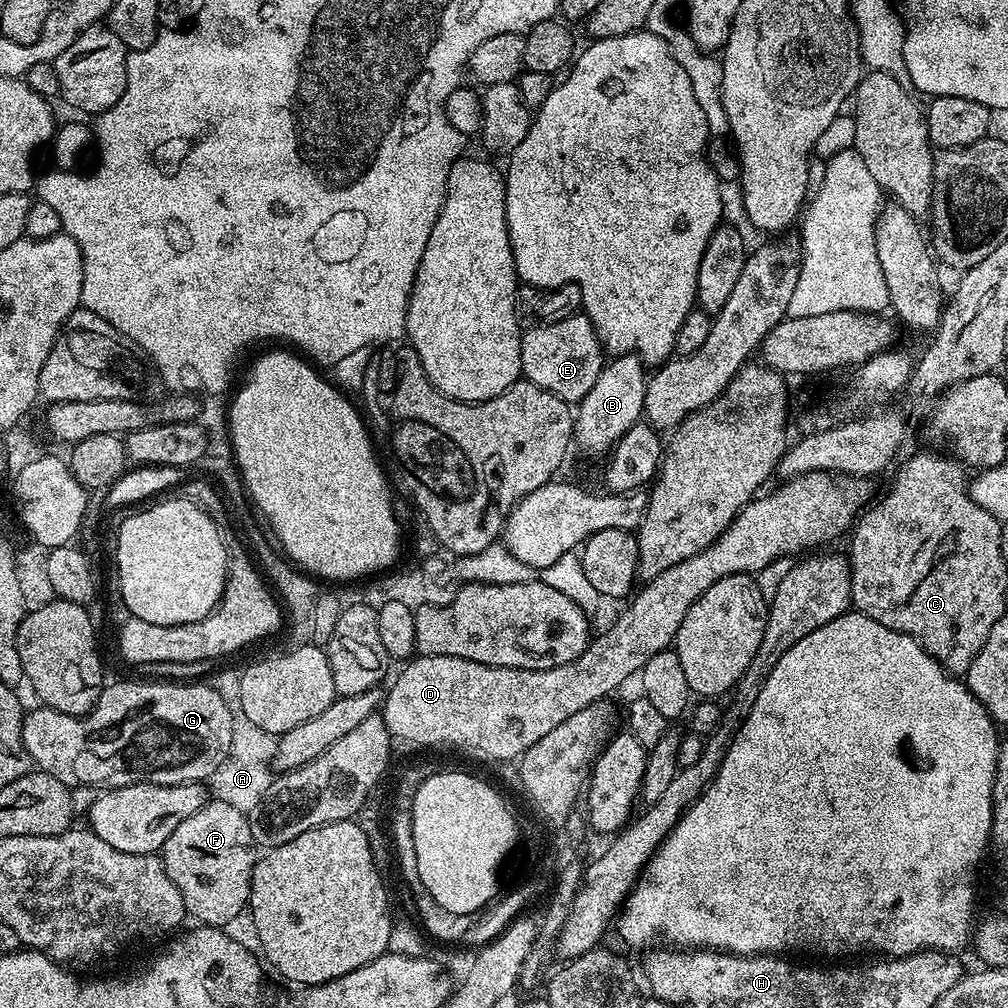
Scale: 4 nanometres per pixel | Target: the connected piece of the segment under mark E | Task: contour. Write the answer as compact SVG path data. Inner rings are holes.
M577 312L572 316L566 316L560 320L536 326L521 335L520 339L520 368L525 379L541 388L550 390L555 396L560 396L569 404L579 403L579 400L589 393L590 387L594 386L598 374L604 365L603 345L597 338L593 324L589 322L588 316Z

